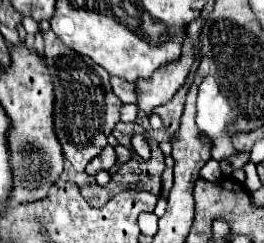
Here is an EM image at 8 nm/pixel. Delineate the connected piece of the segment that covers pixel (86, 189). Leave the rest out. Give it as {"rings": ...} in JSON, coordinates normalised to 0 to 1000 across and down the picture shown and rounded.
{"rings":[[[314,761],[307,770],[307,802],[352,844],[352,852],[375,852],[375,844],[398,844],[413,827],[413,794],[390,794],[390,770],[383,761]]]}

